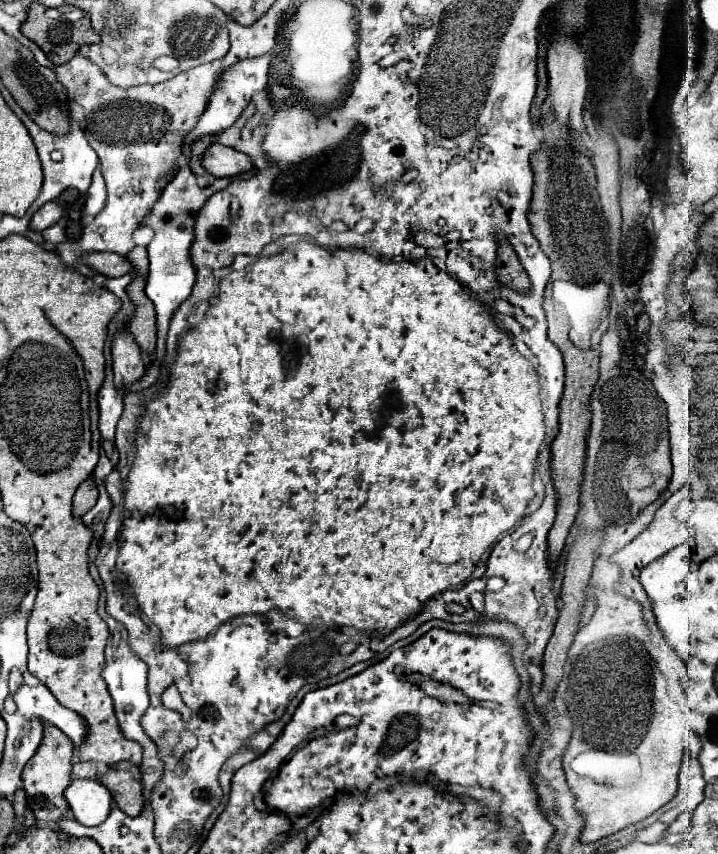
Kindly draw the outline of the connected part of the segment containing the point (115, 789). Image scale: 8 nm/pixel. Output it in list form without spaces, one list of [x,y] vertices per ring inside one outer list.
[[[121,762],[111,766],[107,774],[99,778],[113,794],[113,800],[127,816],[139,816],[143,810],[143,782],[141,770],[135,764]]]

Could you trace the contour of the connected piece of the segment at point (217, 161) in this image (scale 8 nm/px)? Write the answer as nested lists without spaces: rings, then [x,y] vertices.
[[[211,144],[203,158],[203,166],[215,178],[223,178],[223,176],[231,178],[231,176],[249,172],[253,168],[253,160],[247,154],[237,152],[233,148],[227,148],[221,144]]]

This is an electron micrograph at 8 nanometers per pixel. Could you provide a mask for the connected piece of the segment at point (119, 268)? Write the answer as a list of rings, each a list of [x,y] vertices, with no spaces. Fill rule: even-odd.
[[[99,252],[87,254],[85,260],[89,262],[89,266],[91,266],[93,270],[97,270],[99,274],[105,274],[105,276],[109,276],[109,278],[125,276],[125,274],[131,272],[131,268],[133,268],[133,264],[131,264],[125,256],[113,254],[113,252],[111,252],[111,254],[99,254]]]

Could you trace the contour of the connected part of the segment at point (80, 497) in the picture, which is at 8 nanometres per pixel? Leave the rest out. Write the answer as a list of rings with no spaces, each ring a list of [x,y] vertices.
[[[87,478],[75,492],[73,496],[73,514],[75,516],[83,516],[95,502],[97,502],[97,486],[93,482],[93,478]]]

